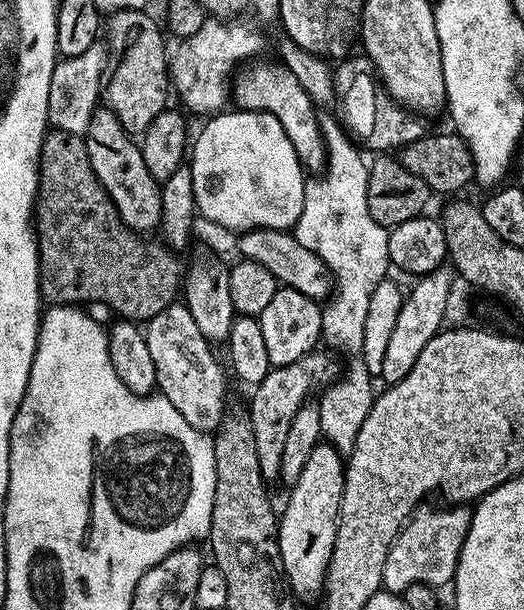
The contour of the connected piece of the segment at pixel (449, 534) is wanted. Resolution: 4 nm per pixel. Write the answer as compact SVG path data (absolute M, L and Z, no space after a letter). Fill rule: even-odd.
M466 506L426 507L419 507L402 525L402 531L388 550L382 575L382 588L385 591L401 594L405 588L412 586L412 582L441 586L441 584L449 585L454 579L460 550L468 534L471 509Z

